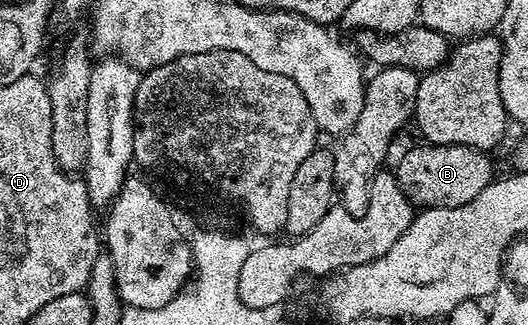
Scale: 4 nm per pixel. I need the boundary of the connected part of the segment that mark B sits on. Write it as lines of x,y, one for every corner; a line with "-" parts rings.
419,142
416,148
409,149
400,158
399,165
393,168
393,175
405,198
409,198
416,209
456,208
465,206
465,202
473,202
473,198
496,179
497,172
487,156
490,155
486,151
469,146

